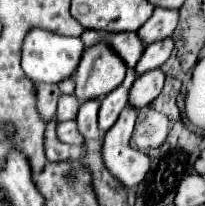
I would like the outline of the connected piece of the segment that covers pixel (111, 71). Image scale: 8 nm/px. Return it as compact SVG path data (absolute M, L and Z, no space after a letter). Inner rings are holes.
M94 45L82 53L76 69L74 97L78 101L104 99L126 77L126 65L108 49L108 45Z

